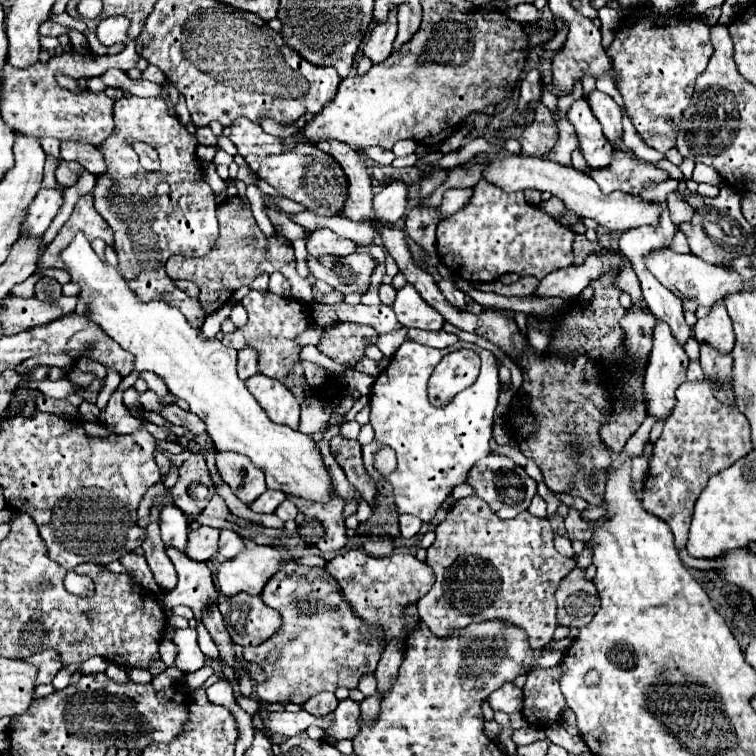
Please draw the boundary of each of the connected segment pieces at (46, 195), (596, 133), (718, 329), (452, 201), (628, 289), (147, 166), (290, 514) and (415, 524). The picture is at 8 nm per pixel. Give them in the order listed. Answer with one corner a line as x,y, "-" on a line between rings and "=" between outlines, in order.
42,188
28,208
26,220
22,224
22,234
34,236
34,238
42,236
48,230
60,206
62,206
62,188
54,188
54,190
=
584,98
576,100
568,112
568,120
574,124
580,150
588,162
590,168
606,168
612,160
612,144
604,140
600,124
596,124
596,118
592,116
592,110
588,108
588,102
=
718,302
706,318
698,320
692,330
698,342
712,344
712,348
720,350
722,354
728,354
734,348
736,336
732,330
732,320
722,302
=
466,188
466,190
448,190
444,194
444,200
440,204
440,210
444,212
444,216
452,216
454,212
458,212
462,206
468,204
470,196
472,196
472,190
470,188
=
615,252
618,254
624,261
624,272
622,274
618,274
618,278
616,278
616,286
622,290
622,292
626,292
626,294
630,294
632,296
632,302
634,304
638,304
640,300
642,300
642,290
640,290
640,282
638,282
638,276
634,274
634,270
632,270
632,266
628,259
620,254
620,252
=
136,144
136,154
138,154
144,170
148,170
148,172
158,172
160,170
158,152
154,148
150,148
148,144
=
284,500
284,502
276,508
274,514
286,522
286,520
294,520
294,518
296,518
298,508
296,508
296,504
292,504
292,500
=
410,514
400,516
400,534
404,538
414,538
418,534
420,526
422,526
422,522
416,516
410,516

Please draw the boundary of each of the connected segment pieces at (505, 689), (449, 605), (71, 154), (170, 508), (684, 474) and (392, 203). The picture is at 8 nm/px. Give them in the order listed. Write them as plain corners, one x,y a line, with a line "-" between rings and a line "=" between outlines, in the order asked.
508,682
508,684
504,684
502,688
498,688
496,692
490,694
488,704
494,712
496,710
506,712
506,714
520,712
522,710
522,690
516,688
512,682
=
462,498
436,528
436,542
428,548
428,566
434,570
436,582
418,602
418,614
436,636
446,636
468,626
470,622
506,620
522,626
528,632
532,648
544,648
548,642
552,642
554,630
558,628
554,600
556,588
560,586
560,580
576,568
576,562
556,552
554,530
546,518
536,518
530,512
522,512
514,520
502,520
488,508
488,504
484,504
484,500
=
60,142
60,152
64,160
74,160
82,164
90,174
100,176
106,172
104,156
92,146
84,142
=
164,504
164,508
160,508
158,524
164,544
176,546
180,552
184,552
188,538
188,518
174,504
=
702,380
684,382
678,388
678,406
666,420
664,432
654,444
654,456
650,460
648,478
644,482
644,510
652,512
656,518
664,520
670,526
678,550
682,550
688,542
694,502
706,488
708,478
732,466
752,450
750,424
746,416
736,406
718,402
712,394
716,388
712,386
712,382
=
392,182
384,186
380,194
374,196
374,212
390,224
396,224
404,216
406,204
408,204
408,182

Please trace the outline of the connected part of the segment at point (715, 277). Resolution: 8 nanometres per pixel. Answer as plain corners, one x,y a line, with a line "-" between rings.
660,248
660,252
648,254
648,270
654,278
660,280
668,290
672,290
680,300
694,300
700,306
712,306
714,302
722,300
722,296
728,296
728,292
736,292
736,288
744,288
740,284
740,276
732,272
732,268
724,268
718,264
708,264
694,254
676,254
670,248

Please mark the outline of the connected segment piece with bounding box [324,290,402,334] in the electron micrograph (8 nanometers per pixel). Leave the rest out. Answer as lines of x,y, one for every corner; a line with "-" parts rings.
330,292
326,294
324,298
324,304
332,306
334,312
338,314
338,318
344,322
356,322
356,324
364,324
364,326
370,326
374,328
378,334
386,334
386,332
392,332
392,330
398,330
402,328
396,320
396,314
390,306
364,306
364,304
358,304
358,306
348,306
346,302
340,302
340,292

